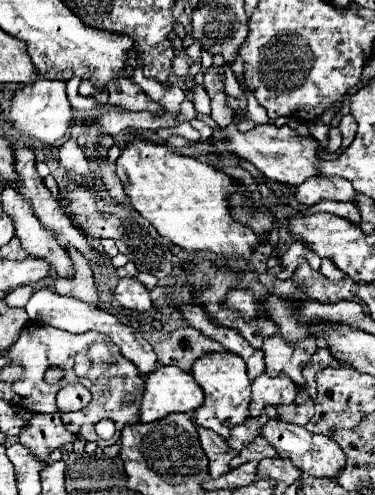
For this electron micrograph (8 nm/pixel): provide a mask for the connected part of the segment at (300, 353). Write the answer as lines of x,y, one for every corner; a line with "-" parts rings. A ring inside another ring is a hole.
277,334
263,340
263,354
265,354
265,374
289,376
297,386
303,384
301,370
307,366
311,356
315,354
315,336
309,340
301,340
301,344
285,344

